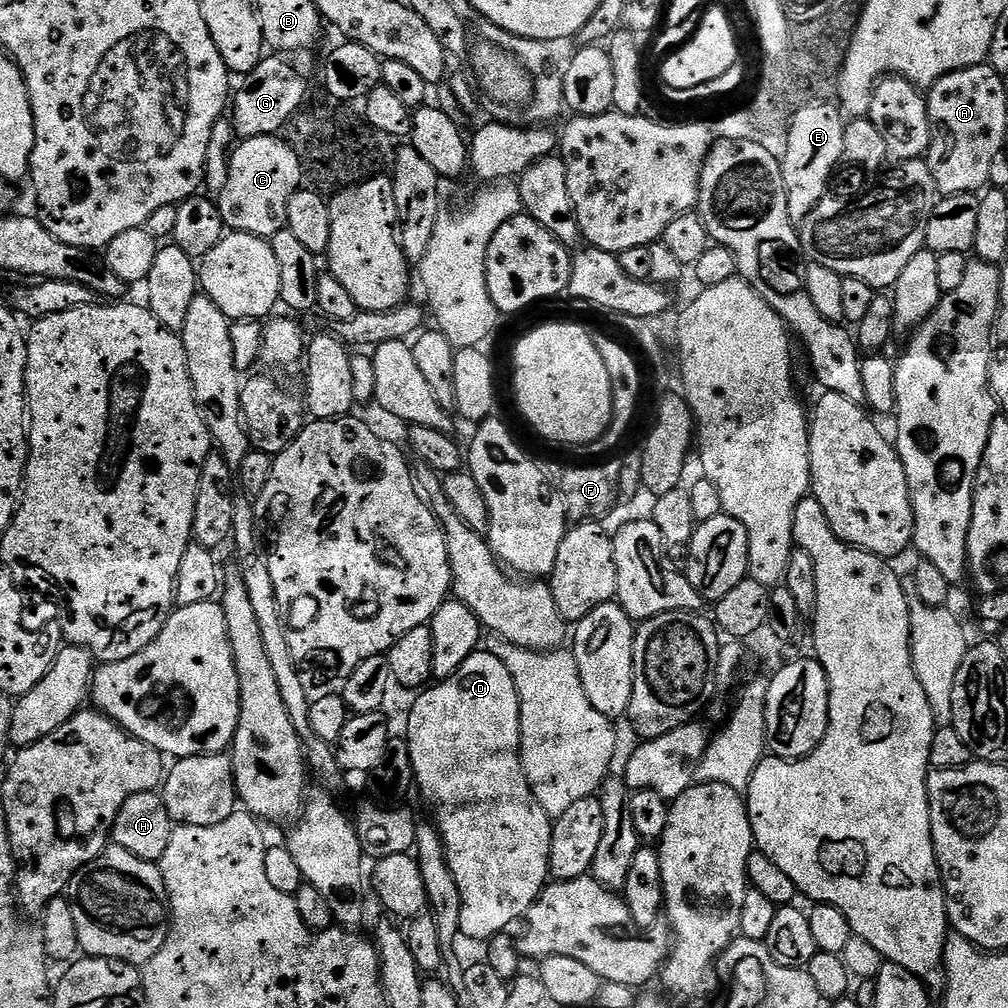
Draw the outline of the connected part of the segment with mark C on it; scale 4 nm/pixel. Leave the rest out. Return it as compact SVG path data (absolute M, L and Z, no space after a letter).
M279 135L240 140L229 155L226 186L218 194L225 229L265 238L278 234L288 222L286 206L290 206L290 198L300 191L305 180L298 154Z

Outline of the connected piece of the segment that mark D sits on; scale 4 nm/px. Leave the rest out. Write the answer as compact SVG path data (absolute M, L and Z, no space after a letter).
M478 650L450 678L433 683L419 693L420 696L412 704L408 712L408 733L406 739L410 758L416 775L415 787L420 788L426 803L432 807L434 823L439 828L444 839L444 849L450 870L454 874L454 882L458 882L458 894L462 894L462 918L460 919L460 936L469 936L472 940L491 941L493 937L501 935L515 920L523 921L532 908L532 904L540 893L544 891L550 880L548 863L550 862L550 838L554 820L547 816L546 811L539 805L538 798L534 798L531 786L523 770L520 756L520 698L515 688L514 678L510 674L507 664L494 658L494 654L487 650Z

